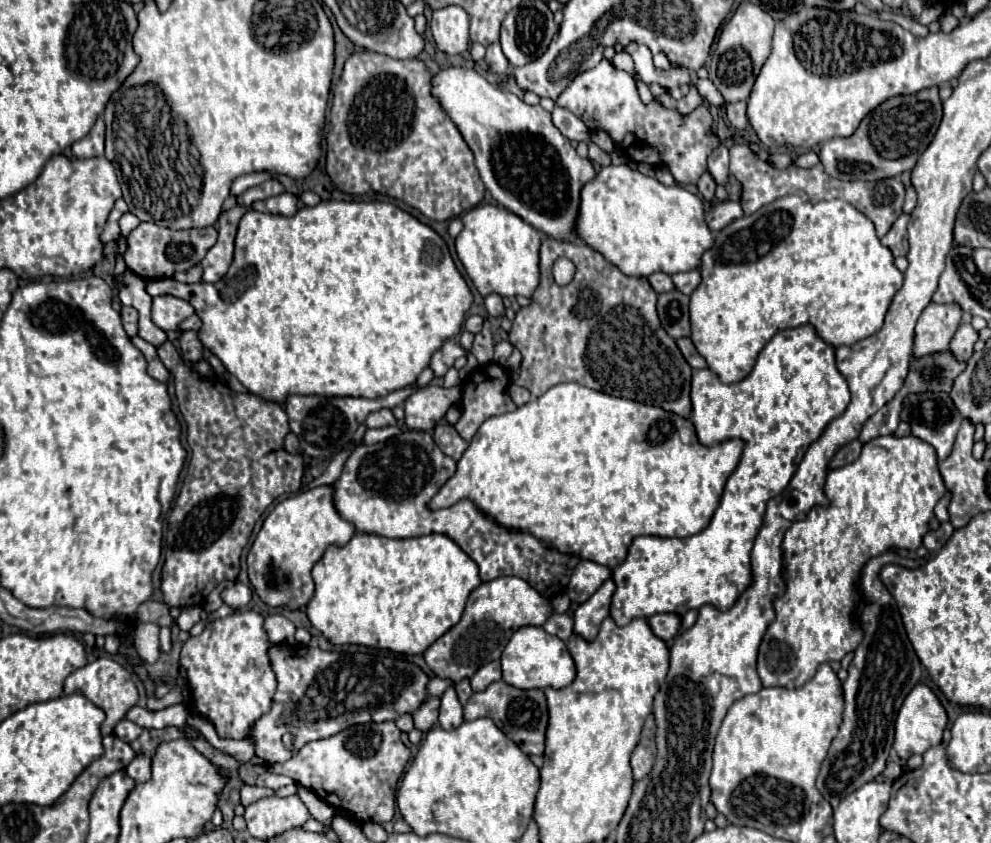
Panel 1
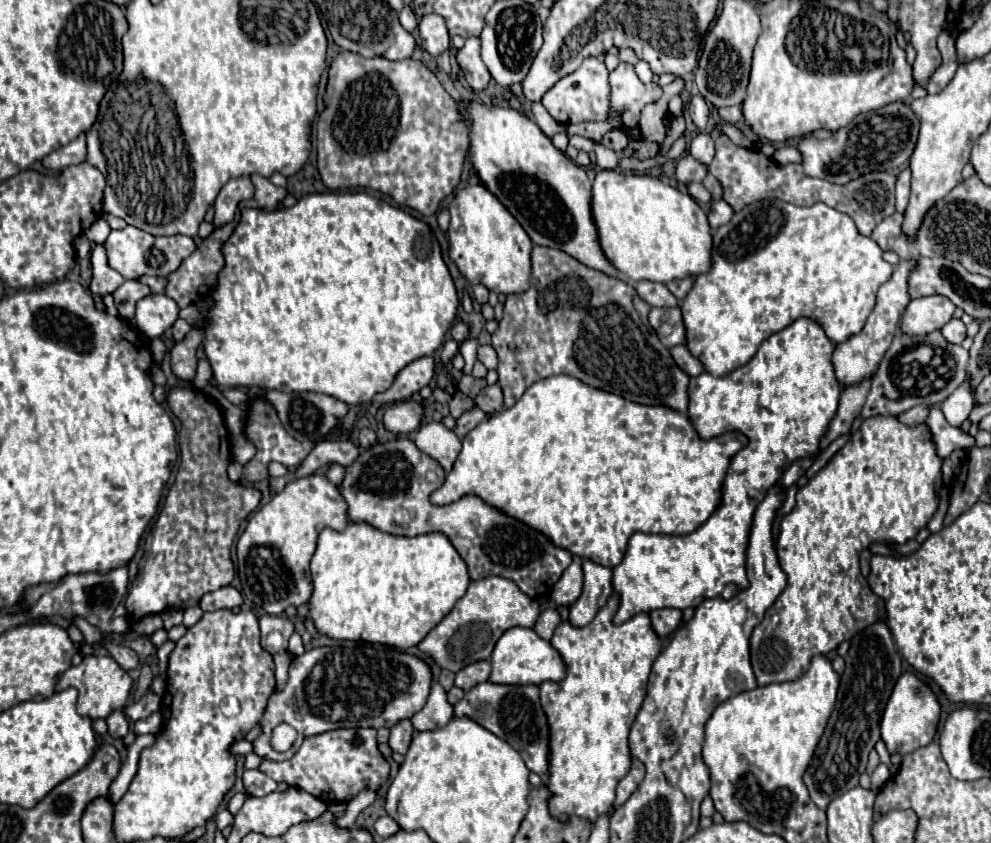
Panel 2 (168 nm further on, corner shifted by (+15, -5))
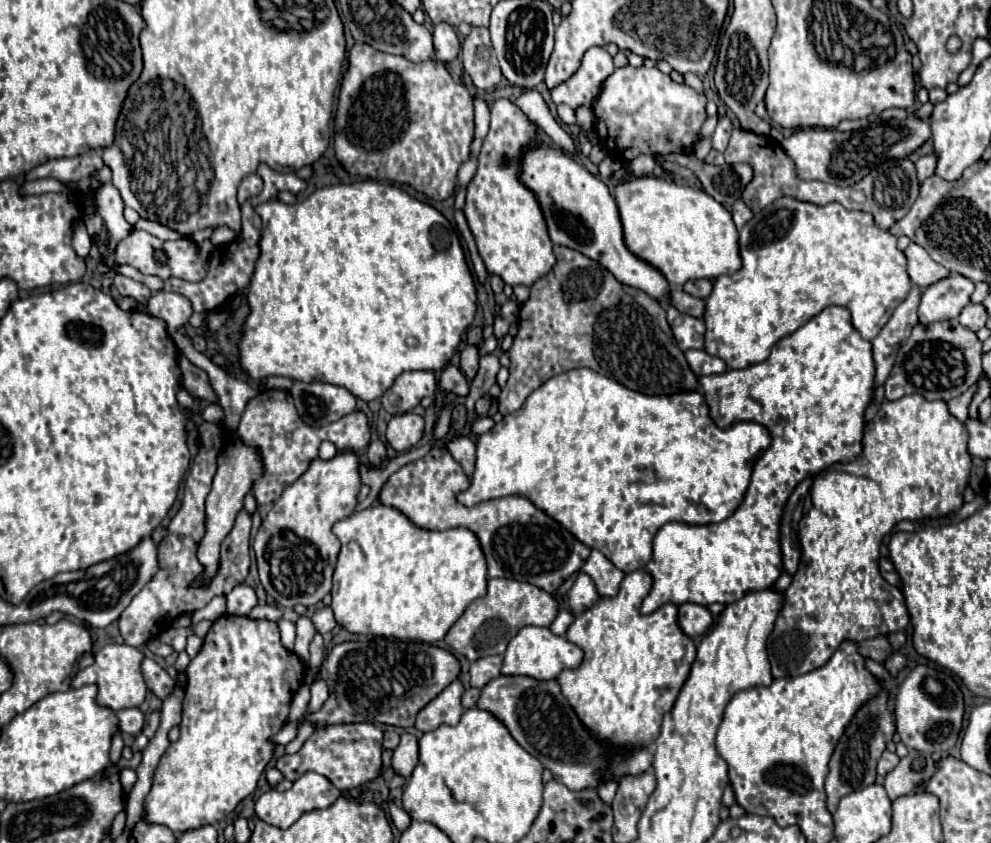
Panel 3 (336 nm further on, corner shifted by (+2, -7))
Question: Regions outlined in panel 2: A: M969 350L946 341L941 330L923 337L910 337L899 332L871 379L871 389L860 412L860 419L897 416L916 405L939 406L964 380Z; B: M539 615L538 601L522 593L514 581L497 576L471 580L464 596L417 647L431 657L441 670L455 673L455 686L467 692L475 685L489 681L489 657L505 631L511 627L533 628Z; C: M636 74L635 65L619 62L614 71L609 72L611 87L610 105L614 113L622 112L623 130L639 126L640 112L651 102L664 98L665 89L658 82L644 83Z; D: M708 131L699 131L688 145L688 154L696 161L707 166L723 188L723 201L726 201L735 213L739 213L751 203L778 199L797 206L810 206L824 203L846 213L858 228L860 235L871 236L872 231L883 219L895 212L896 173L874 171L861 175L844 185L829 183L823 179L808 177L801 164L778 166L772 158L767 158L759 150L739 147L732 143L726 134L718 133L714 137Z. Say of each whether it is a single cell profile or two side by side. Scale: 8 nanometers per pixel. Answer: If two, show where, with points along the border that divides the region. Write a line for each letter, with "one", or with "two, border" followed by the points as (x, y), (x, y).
A: one
B: two, border (488, 660), (482, 659), (472, 662), (465, 665), (455, 674)
C: one
D: two, border (714, 137), (714, 156), (707, 166)

